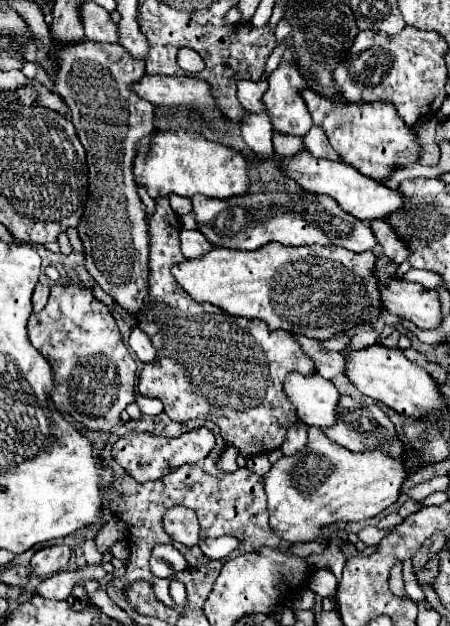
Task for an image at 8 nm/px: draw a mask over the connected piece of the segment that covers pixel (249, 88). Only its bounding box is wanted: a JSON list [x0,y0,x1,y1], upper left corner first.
[237,78,267,114]

